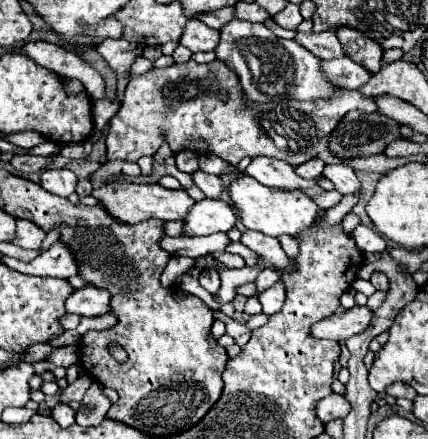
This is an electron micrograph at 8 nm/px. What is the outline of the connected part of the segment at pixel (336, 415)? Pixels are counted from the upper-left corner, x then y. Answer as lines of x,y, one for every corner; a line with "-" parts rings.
335,393
329,397
323,397
315,407
315,413
323,423
329,423
333,419
343,419
349,411
351,411
349,401
343,395
335,395

